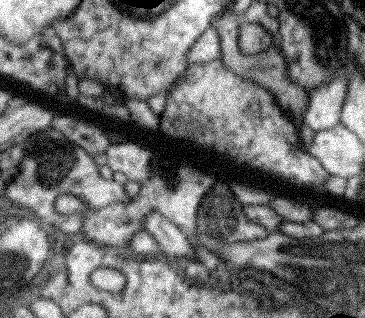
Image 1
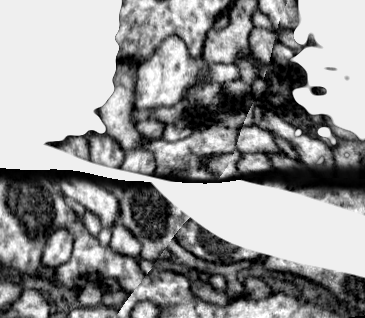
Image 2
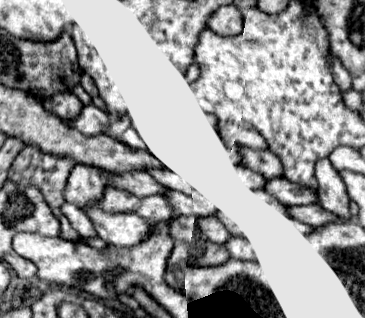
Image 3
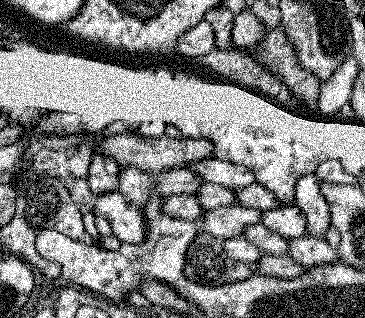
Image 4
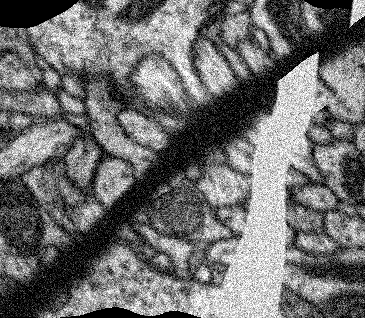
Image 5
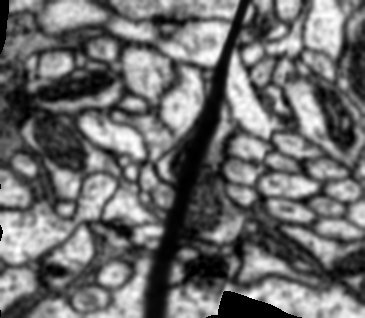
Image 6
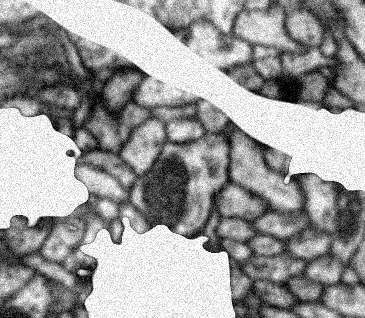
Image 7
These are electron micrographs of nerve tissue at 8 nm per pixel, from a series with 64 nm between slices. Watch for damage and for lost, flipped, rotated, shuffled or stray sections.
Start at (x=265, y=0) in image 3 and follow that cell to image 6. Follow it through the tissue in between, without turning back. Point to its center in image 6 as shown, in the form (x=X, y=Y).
(x=291, y=7)

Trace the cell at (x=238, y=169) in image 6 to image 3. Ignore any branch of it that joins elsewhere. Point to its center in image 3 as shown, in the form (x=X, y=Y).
(x=143, y=184)

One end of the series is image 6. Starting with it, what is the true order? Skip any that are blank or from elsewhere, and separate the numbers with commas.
6, 7, 2, 5, 1, 4, 3

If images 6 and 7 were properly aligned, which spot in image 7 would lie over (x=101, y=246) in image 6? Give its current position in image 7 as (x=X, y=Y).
(x=63, y=291)

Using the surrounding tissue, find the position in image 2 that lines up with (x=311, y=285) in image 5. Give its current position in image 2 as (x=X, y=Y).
(x=312, y=272)

